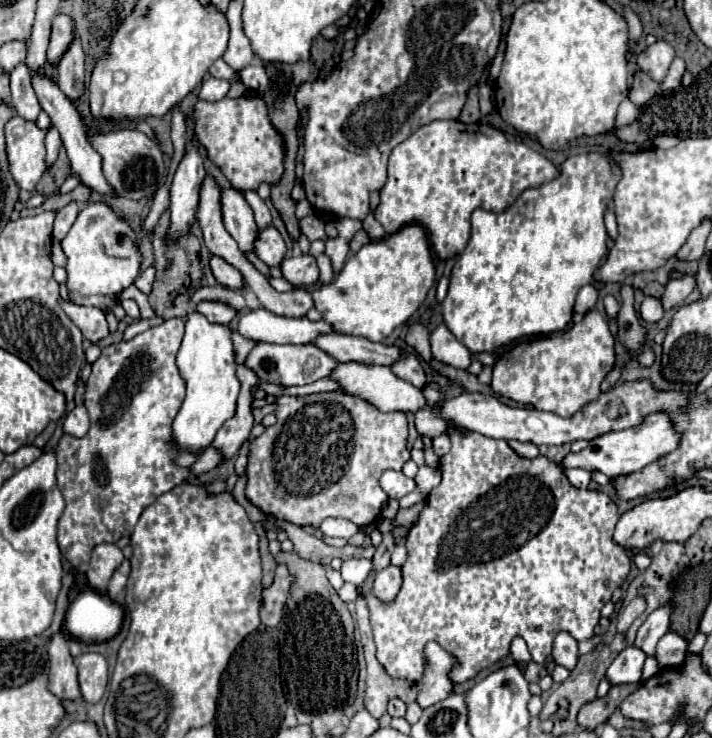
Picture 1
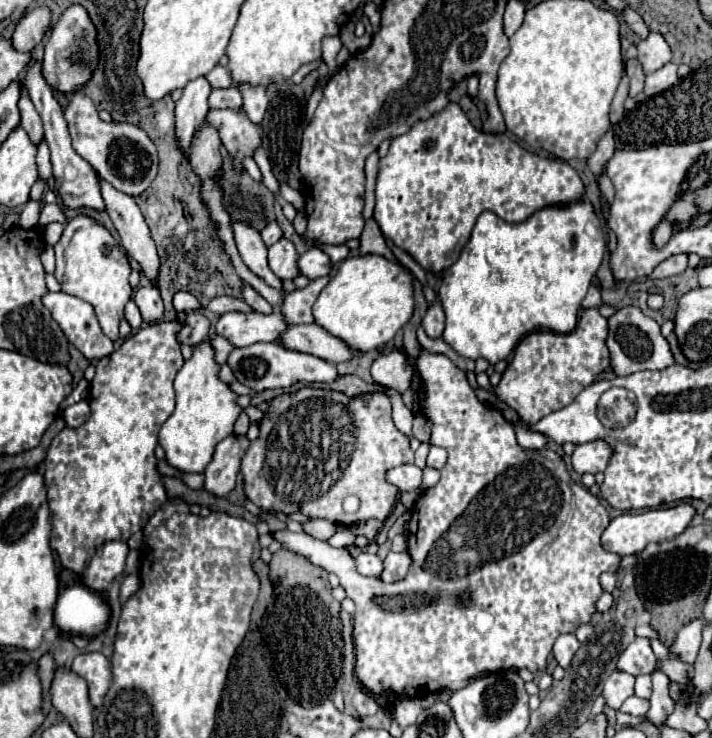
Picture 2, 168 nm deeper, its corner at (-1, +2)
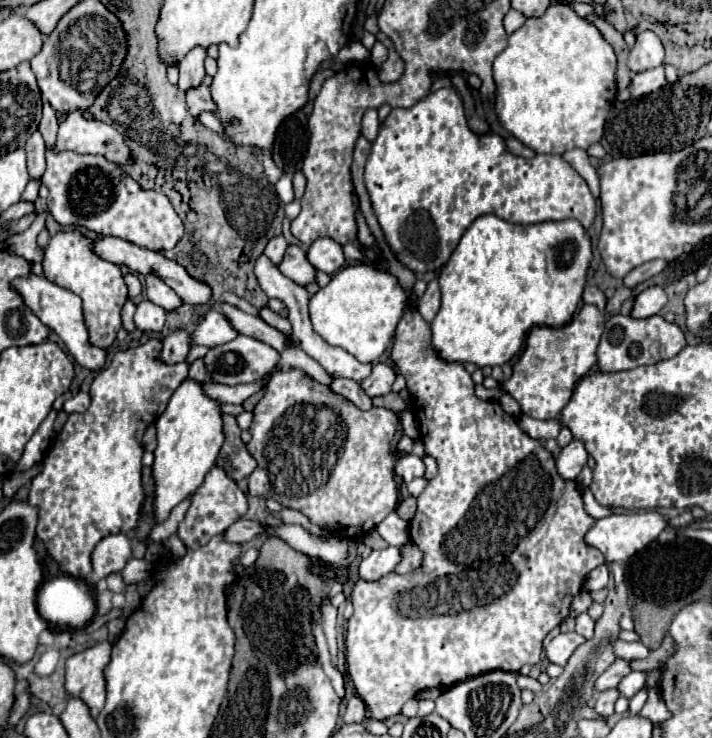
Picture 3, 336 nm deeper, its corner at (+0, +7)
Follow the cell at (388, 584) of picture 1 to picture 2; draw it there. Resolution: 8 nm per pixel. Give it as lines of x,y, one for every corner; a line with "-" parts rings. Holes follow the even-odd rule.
391,551
383,563
385,563
385,569
381,573
381,579
385,583
393,583
393,581
401,581
407,575
411,557
409,557
409,553
393,553

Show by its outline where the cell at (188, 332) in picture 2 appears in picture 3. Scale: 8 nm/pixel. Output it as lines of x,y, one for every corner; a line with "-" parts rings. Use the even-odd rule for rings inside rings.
178,328
174,332
170,332
164,338
164,350
162,350
162,360
164,362
182,362
186,360
192,344
188,344
188,336
190,332
186,332
184,328

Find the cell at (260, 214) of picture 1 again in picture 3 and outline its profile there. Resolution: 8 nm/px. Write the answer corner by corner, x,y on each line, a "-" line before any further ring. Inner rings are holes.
274,236
268,244
266,244
266,250
264,250
264,254
278,266
280,264
280,260
282,260
282,256
284,256
284,250
286,250
286,240
284,240
284,236

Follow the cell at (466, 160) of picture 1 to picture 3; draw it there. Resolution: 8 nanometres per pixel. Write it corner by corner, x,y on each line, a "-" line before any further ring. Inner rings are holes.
440,88
412,108
394,108
390,112
372,144
364,180
392,252
416,274
440,270
448,262
464,230
482,214
494,212
502,220
524,226
576,218
584,228
588,228
596,216
596,200
588,184
562,160
562,156
536,154
534,158
520,158
508,150
502,136
474,134
466,124
462,100
454,88

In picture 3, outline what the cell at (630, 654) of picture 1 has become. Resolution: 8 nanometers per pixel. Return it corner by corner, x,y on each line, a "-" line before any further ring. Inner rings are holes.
608,688
608,690
600,692
600,696
598,696
596,704
594,704
594,710
598,714
602,714
602,716
612,716
614,714
614,704
616,704
618,696
620,696
618,688

